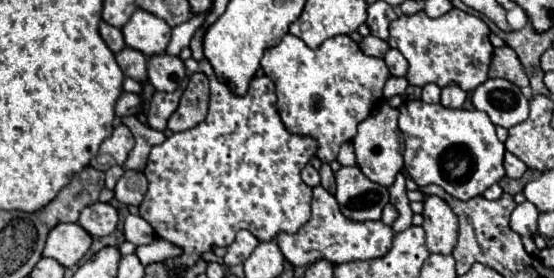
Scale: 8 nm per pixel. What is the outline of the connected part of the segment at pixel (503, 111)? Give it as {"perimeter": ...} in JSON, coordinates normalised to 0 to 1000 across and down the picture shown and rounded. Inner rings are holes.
{"perimeter":[[[881,284],[852,335],[859,392],[877,399],[884,435],[903,457],[928,457],[953,428],[953,356],[913,284]]]}

